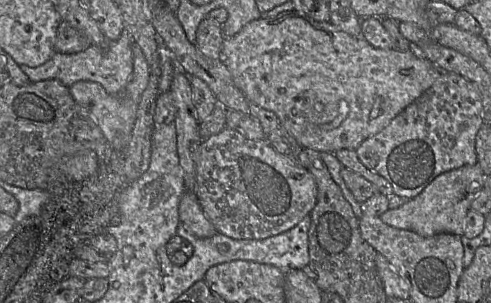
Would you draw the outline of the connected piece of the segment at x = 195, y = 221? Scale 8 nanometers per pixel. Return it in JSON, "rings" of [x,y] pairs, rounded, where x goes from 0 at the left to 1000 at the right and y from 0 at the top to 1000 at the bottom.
{"rings":[[[377,627],[365,667],[363,710],[367,736],[405,785],[430,782],[442,769],[418,713],[397,634]]]}

